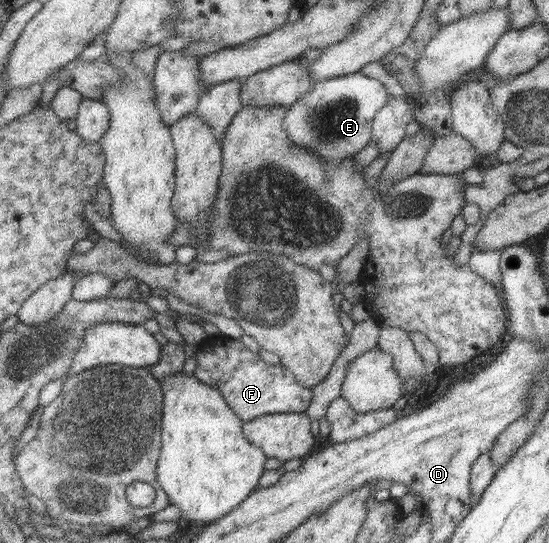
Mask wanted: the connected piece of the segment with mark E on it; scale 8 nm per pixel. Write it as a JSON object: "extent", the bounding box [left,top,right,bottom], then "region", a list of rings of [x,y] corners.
{"extent":[281,72,387,165],"region":[[[359,72],[327,78],[314,84],[311,91],[287,108],[281,127],[289,140],[301,148],[309,148],[332,165],[356,152],[372,138],[372,121],[387,102],[387,90]]]}

